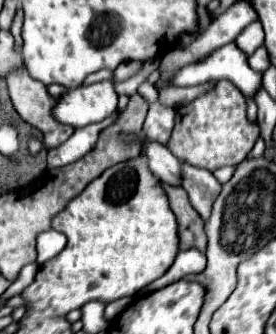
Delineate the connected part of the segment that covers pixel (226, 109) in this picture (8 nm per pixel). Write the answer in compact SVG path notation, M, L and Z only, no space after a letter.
M217 81L213 89L199 95L187 105L177 107L175 129L167 147L175 157L187 161L189 165L199 165L201 169L219 169L223 165L239 165L247 153L253 149L259 137L259 125L247 121L247 101L231 85L231 81Z

